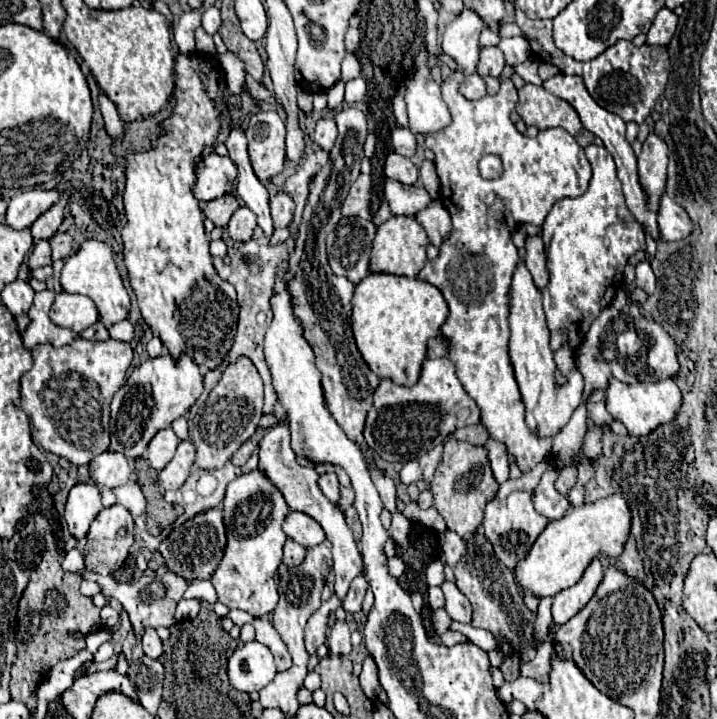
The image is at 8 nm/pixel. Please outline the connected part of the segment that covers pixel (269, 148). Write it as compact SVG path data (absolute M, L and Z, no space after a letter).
M274 110L258 112L250 118L246 136L254 174L260 182L268 182L276 174L280 174L286 164L286 126Z

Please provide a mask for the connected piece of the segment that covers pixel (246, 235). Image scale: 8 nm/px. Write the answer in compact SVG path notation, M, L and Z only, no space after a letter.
M246 206L238 208L228 222L230 238L238 242L248 242L254 234L254 228L256 228L256 214Z

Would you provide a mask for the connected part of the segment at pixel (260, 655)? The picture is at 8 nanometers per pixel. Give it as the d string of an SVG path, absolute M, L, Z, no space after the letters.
M256 640L246 642L228 658L230 684L240 692L256 692L268 686L276 676L270 650Z

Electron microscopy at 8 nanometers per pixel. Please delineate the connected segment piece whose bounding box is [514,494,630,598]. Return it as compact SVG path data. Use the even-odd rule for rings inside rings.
M620 494L584 504L580 508L572 508L570 512L566 512L564 518L552 520L532 544L530 552L522 560L518 560L514 570L516 584L520 586L520 590L536 598L556 596L560 590L574 586L580 580L582 572L594 556L618 558L626 542L628 530L630 512Z

